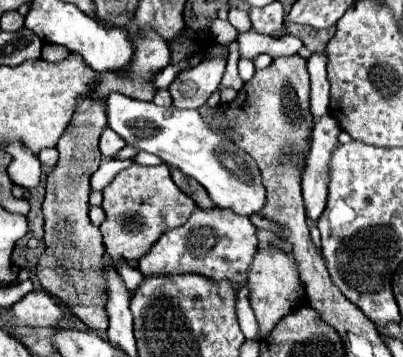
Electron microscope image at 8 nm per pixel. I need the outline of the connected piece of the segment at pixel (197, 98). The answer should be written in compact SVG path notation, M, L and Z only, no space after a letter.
M218 54L200 62L192 70L184 70L170 84L170 94L176 108L198 108L208 102L208 98L218 90L222 74L226 70L226 54Z

